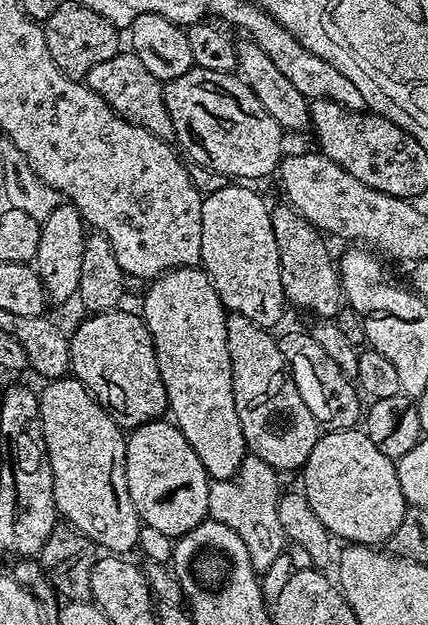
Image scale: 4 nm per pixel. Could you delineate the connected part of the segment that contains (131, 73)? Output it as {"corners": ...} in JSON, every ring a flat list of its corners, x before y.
{"corners":[[120,51,113,55,113,59,105,59,105,63,97,63,93,71,85,79,87,86,119,117,124,117,129,123,141,126,145,131,157,135,157,139,168,143,175,141,173,131,173,119,169,119,169,111,165,107,165,95,163,94,164,82,158,81,145,67,141,67,141,59,130,51]]}

